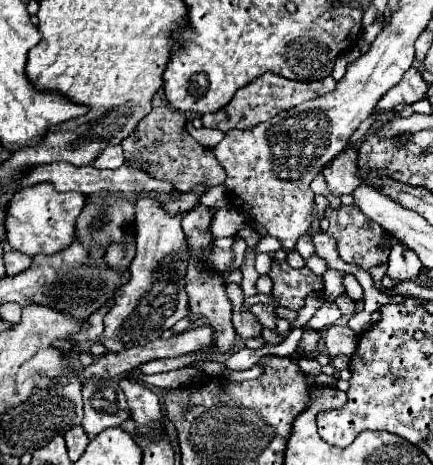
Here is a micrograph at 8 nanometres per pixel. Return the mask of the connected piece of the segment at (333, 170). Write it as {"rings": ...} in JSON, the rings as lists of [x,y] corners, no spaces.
{"rings":[[[343,150],[329,166],[323,168],[323,176],[333,196],[353,194],[353,190],[361,184],[361,178],[357,174],[357,150]]]}

